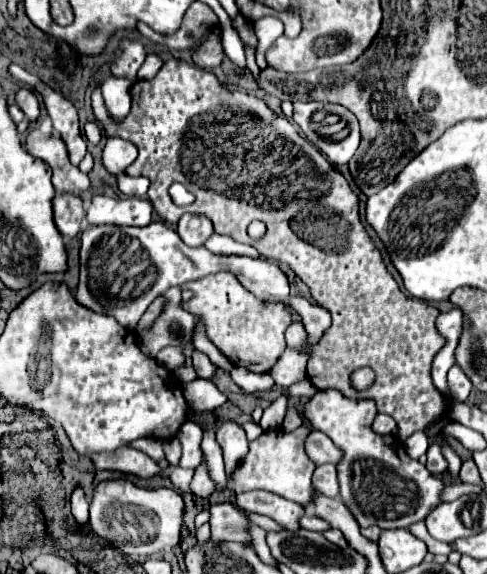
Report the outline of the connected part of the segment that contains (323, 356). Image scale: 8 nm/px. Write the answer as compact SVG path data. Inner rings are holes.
M182 59L166 61L154 79L138 81L134 85L134 107L126 119L114 123L108 115L98 85L92 91L92 111L108 139L128 139L138 147L138 159L126 169L126 175L144 175L150 179L148 197L154 203L156 213L166 223L176 225L182 213L208 215L216 233L228 235L240 243L254 245L266 259L286 263L310 287L310 293L318 305L330 313L332 327L316 347L308 347L306 334L299 334L299 323L292 322L286 329L285 340L287 347L308 350L308 379L316 389L338 389L350 399L374 399L378 413L386 413L396 419L398 437L402 441L406 441L416 431L424 431L430 423L438 421L448 411L448 397L440 393L430 379L434 355L444 343L436 331L436 317L440 315L440 309L400 291L396 279L386 269L382 251L372 243L360 221L358 195L352 191L340 171L336 171L328 159L294 129L288 119L276 115L262 99L254 95L228 91L210 71L190 65ZM216 113L224 113L222 119L216 121ZM174 181L182 183L190 193L196 195L194 205L176 207L170 201L168 187ZM252 221L262 221L266 225L264 237L252 239L248 235L246 229ZM360 367L372 367L378 375L376 383L364 393L352 389L348 381L352 371Z

